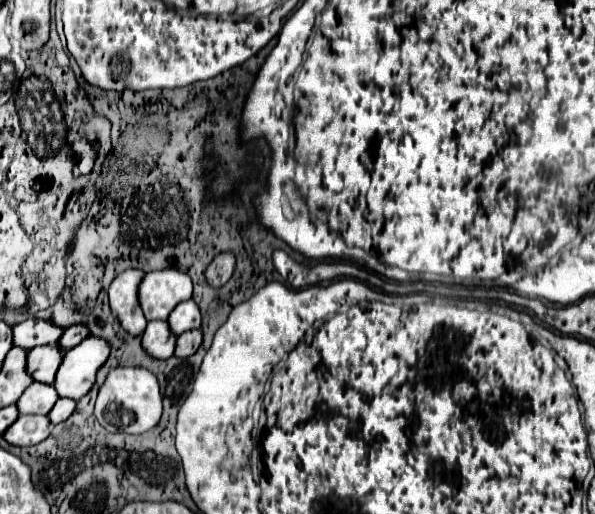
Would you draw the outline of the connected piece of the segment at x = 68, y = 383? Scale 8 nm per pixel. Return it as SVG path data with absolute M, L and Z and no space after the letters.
M96 335L68 349L54 381L60 397L72 397L76 401L84 397L96 383L96 373L108 361L110 351L110 343Z

